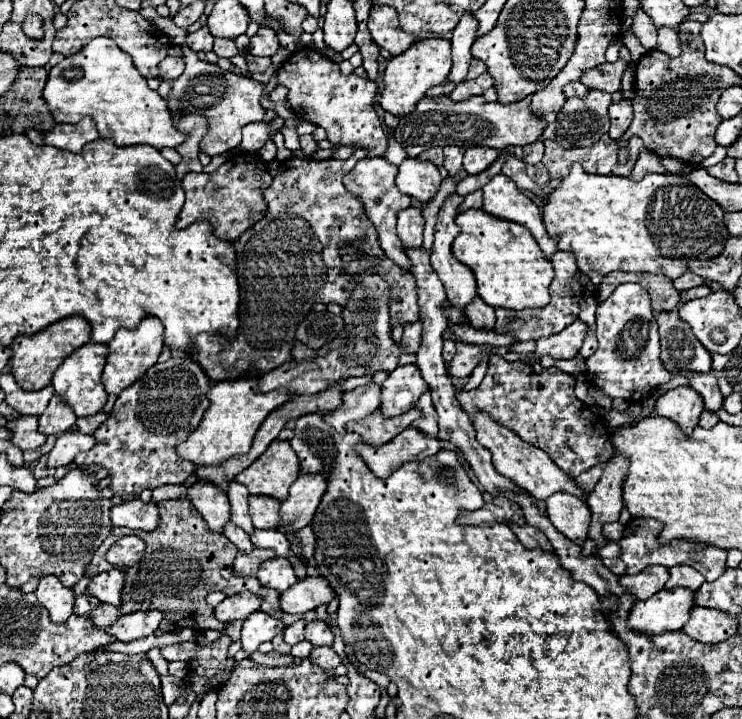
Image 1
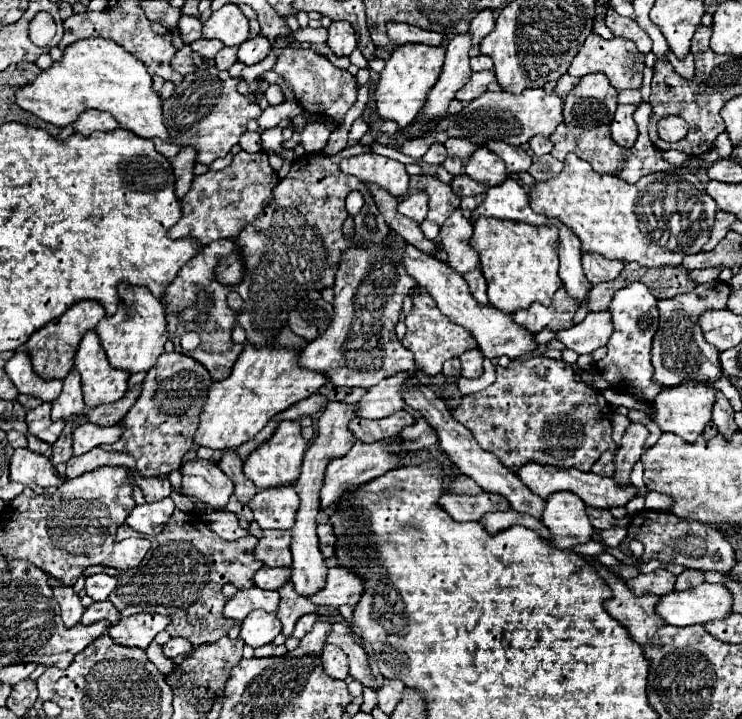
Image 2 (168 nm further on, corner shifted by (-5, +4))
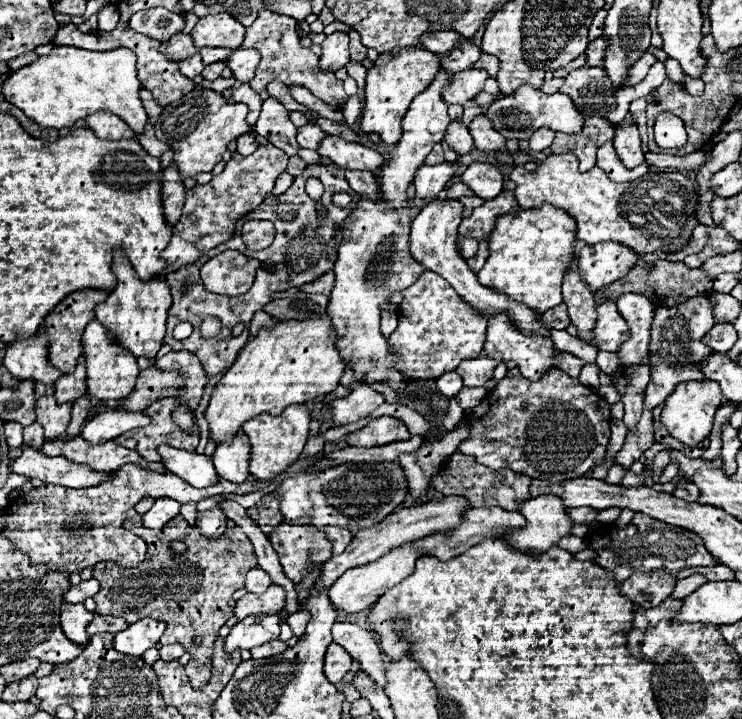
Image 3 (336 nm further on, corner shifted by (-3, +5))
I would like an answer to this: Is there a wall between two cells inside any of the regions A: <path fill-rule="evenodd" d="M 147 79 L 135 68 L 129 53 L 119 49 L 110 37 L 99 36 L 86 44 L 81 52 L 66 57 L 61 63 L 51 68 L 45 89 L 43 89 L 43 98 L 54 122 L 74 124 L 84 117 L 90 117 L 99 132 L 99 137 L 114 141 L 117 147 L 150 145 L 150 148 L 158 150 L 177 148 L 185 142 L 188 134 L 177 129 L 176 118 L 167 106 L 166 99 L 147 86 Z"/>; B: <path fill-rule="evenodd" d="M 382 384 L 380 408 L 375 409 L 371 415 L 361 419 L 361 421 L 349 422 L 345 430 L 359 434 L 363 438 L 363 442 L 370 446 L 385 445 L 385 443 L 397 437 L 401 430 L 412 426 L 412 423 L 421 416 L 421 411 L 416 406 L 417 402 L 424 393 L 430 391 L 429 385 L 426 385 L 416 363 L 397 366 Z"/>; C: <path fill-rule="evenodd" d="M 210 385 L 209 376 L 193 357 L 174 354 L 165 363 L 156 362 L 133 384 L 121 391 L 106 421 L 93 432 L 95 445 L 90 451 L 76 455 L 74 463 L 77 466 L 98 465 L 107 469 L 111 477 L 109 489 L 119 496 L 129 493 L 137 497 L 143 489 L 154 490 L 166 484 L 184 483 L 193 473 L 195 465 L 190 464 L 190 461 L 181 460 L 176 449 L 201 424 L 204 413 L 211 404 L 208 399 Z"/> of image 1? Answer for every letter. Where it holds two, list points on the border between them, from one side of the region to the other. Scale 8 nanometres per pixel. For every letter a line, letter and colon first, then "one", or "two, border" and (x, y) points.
A: one
B: two, border (416, 406), (395, 416), (386, 416), (380, 410), (380, 407)
C: one

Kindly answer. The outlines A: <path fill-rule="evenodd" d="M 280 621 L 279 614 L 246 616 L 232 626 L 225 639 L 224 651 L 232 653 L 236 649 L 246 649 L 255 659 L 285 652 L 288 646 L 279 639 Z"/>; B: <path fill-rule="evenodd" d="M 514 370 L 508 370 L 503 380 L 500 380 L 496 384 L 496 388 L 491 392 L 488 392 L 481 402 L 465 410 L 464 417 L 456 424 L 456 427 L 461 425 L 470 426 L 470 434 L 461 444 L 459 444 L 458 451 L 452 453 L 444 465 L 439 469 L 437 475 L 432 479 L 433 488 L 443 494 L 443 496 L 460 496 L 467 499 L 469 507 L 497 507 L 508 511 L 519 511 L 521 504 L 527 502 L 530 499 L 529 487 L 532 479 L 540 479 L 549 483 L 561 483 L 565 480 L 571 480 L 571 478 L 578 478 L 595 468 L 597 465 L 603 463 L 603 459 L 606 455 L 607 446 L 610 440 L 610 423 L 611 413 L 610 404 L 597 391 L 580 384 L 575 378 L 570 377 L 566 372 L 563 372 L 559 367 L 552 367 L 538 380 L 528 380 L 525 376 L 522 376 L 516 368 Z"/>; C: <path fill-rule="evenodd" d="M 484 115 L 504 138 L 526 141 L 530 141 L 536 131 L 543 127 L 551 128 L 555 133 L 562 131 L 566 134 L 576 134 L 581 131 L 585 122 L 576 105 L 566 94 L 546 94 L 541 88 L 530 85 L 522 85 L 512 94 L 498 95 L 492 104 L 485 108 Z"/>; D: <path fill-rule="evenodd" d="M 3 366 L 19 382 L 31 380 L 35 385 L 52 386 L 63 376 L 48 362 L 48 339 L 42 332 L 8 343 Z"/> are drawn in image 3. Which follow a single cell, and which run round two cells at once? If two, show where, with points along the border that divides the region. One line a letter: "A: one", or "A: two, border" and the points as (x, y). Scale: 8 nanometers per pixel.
A: two, border (278, 639), (272, 639), (256, 645), (251, 651)
B: two, border (458, 451), (471, 455), (477, 461), (493, 469), (508, 468), (524, 473), (532, 478)
C: one
D: one

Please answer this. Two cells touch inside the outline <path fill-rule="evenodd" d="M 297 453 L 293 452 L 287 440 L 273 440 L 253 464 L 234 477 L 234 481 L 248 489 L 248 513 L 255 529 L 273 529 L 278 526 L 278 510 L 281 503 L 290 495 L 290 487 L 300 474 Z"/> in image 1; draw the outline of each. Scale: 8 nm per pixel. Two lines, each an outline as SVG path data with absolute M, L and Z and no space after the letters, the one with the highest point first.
M273 440L253 464L234 477L234 481L248 489L250 495L273 497L285 501L290 487L300 474L297 453L287 440Z
M249 495L248 513L255 529L273 529L278 526L278 510L281 503L273 497Z

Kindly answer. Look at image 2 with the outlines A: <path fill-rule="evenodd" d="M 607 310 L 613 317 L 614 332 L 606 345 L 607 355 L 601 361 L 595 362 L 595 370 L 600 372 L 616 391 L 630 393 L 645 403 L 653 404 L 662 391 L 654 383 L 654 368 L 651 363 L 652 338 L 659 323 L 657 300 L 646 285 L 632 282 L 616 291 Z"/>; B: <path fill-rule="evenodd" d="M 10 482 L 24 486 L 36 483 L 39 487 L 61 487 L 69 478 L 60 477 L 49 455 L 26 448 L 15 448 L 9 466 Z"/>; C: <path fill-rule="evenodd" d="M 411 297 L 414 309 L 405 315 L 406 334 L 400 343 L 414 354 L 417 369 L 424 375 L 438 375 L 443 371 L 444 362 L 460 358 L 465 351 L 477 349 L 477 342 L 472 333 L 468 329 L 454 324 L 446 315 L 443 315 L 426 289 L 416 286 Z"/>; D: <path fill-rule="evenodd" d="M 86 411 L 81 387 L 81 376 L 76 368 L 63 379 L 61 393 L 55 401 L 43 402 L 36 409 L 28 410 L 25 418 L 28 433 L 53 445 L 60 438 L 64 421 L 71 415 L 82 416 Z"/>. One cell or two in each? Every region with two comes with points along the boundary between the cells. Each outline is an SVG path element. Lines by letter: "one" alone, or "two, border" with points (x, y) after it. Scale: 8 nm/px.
A: one
B: one
C: one
D: two, border (51, 402), (50, 416), (54, 420), (58, 418), (65, 419)

